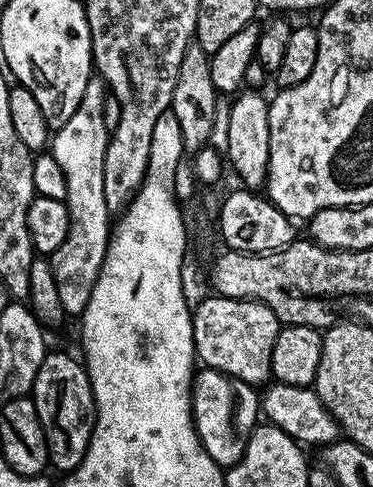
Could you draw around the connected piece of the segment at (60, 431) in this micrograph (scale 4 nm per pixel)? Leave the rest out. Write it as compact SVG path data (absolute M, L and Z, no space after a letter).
M46 352L43 363L31 390L39 419L49 448L49 463L55 470L72 471L79 467L87 447L91 443L93 428L97 425L97 404L93 398L93 388L84 364L65 353Z

